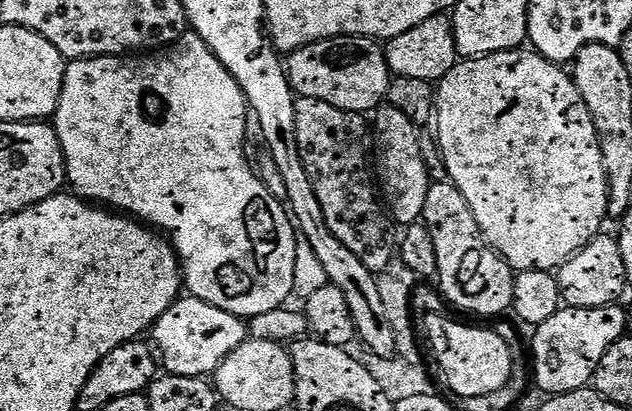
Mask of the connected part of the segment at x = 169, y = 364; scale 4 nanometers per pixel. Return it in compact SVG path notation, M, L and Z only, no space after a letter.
M181 297L172 303L170 309L166 309L166 313L162 313L162 317L158 317L156 324L150 328L151 335L154 347L156 342L156 347L160 350L158 359L163 370L169 375L182 377L211 376L218 369L218 365L222 365L222 361L226 361L226 357L230 357L230 353L234 353L234 349L238 349L238 345L242 345L249 338L245 320L240 316L231 315L226 313L226 309L218 309L206 301L191 297Z

